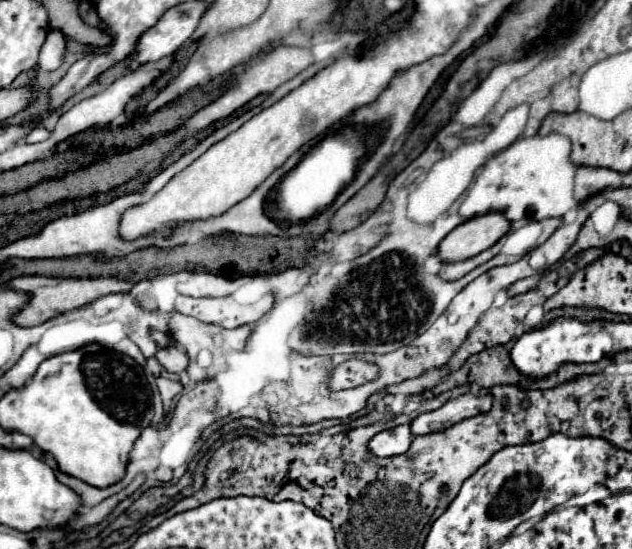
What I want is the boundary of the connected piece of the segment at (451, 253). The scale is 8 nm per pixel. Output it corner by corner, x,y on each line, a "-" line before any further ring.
486,213
472,217
452,229
440,243
438,255
446,263
462,261
492,247
510,231
510,221
502,213

